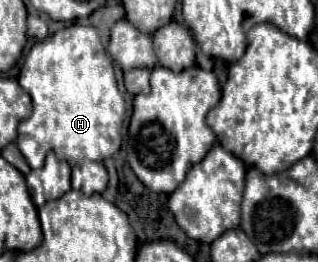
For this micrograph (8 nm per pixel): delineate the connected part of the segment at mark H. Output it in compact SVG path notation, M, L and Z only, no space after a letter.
M80 24L62 28L36 42L20 68L18 82L32 98L32 114L20 122L16 144L30 169L38 168L30 170L26 182L34 204L41 207L50 201L46 200L40 180L40 170L50 150L54 150L52 154L56 154L58 160L66 160L70 166L84 160L102 162L120 150L124 96L116 86L114 64L100 42L98 30Z

